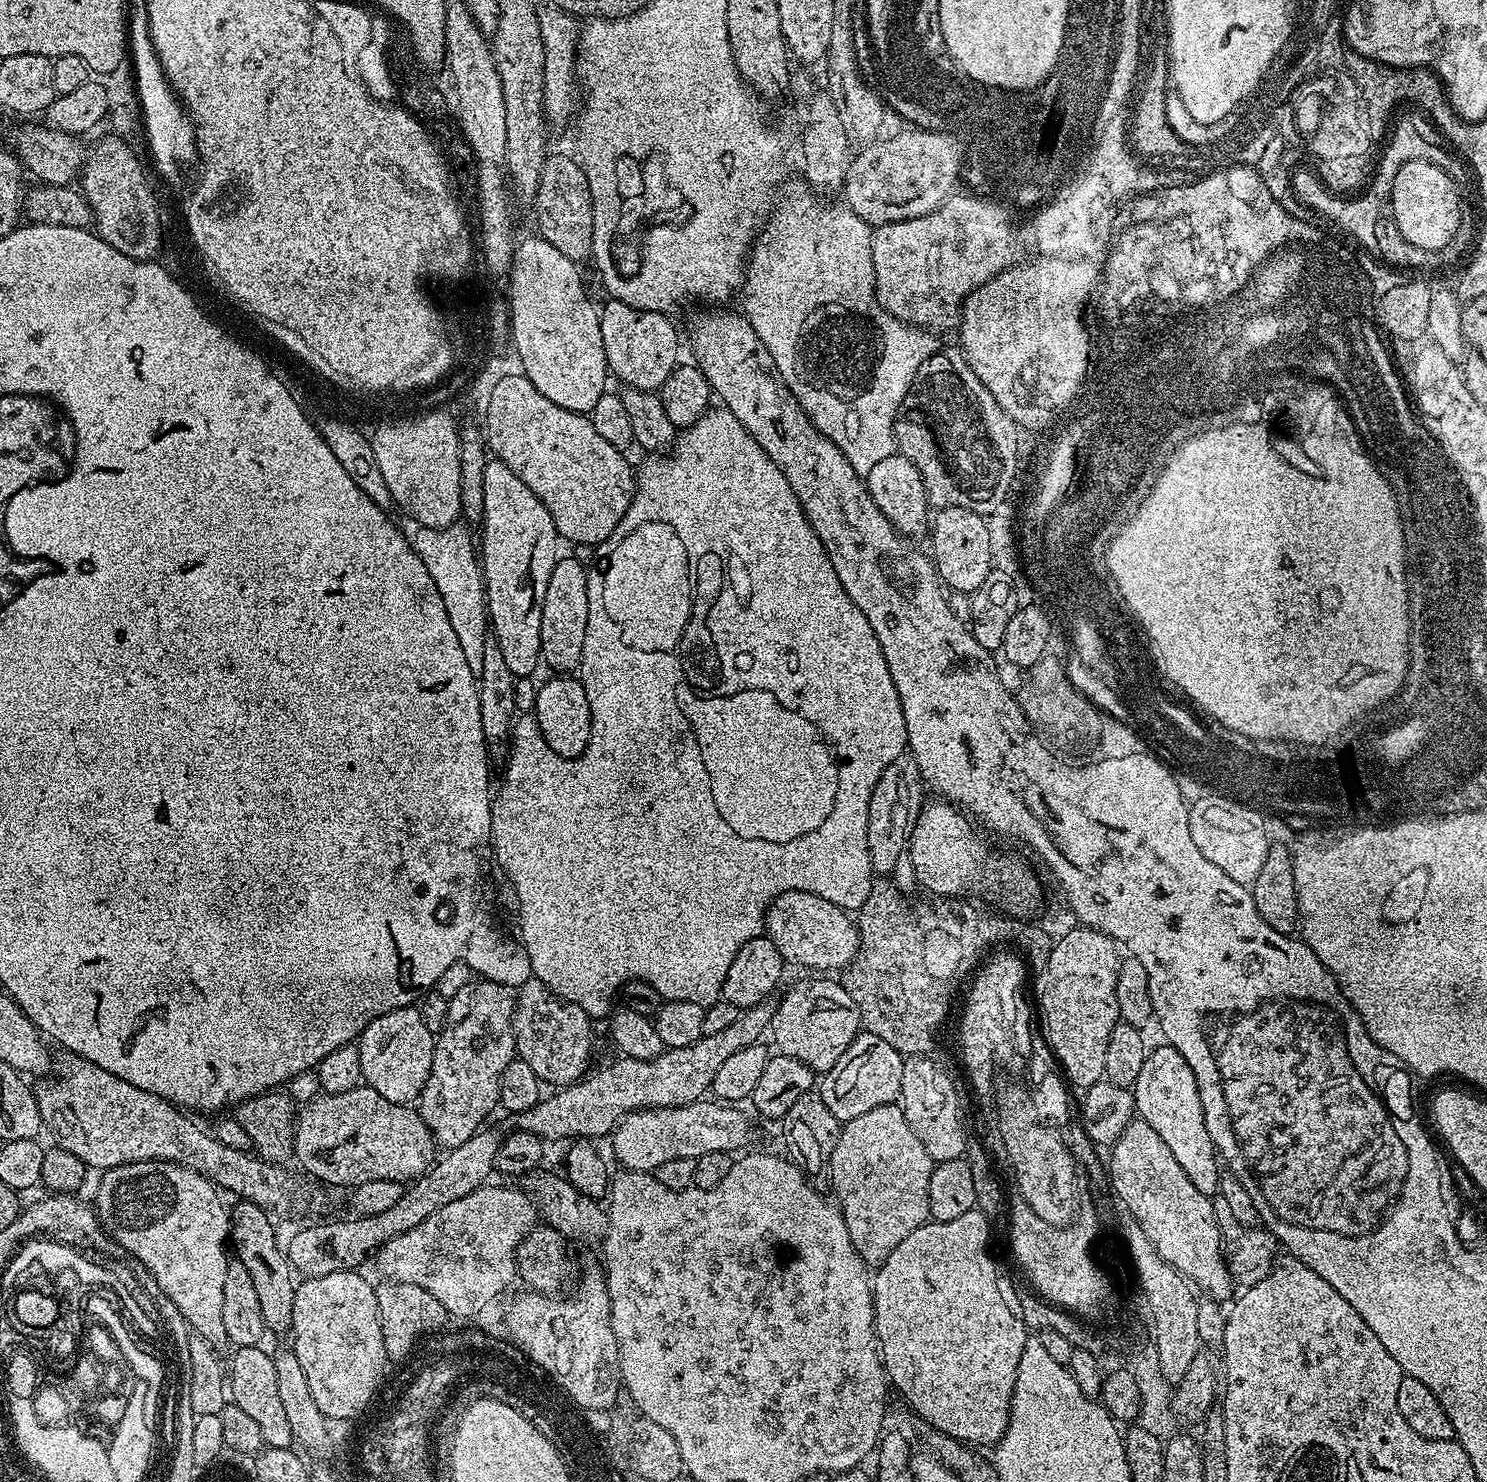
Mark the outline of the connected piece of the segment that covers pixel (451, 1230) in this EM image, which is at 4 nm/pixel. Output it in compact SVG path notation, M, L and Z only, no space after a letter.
M485 1186L466 1194L466 1198L458 1198L458 1202L450 1202L430 1214L430 1218L414 1226L414 1230L406 1230L401 1236L387 1240L374 1256L377 1266L385 1272L383 1275L422 1286L422 1290L430 1290L430 1294L434 1294L434 1298L446 1306L449 1317L457 1313L475 1312L511 1279L512 1248L532 1221L532 1209L527 1200L516 1195L516 1192L507 1192L504 1186L494 1187Z

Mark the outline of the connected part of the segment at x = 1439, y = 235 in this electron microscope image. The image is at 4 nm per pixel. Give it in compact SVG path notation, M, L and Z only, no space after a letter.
M1419 161L1406 162L1398 170L1391 186L1390 216L1395 220L1402 238L1420 248L1421 253L1431 254L1444 248L1460 228L1462 198L1453 196L1451 184L1435 168Z

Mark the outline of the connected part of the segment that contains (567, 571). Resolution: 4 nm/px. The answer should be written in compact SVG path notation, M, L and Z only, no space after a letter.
M575 555L557 559L554 570L550 574L550 582L546 582L546 598L542 602L542 642L540 654L545 665L552 667L556 674L568 674L579 669L582 658L582 646L586 642L586 622L588 621L588 568L576 561Z

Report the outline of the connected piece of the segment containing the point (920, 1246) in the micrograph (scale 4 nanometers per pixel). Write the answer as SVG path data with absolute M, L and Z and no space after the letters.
M979 1210L961 1214L950 1222L932 1220L918 1226L918 1230L914 1230L914 1234L909 1234L894 1249L894 1254L890 1254L890 1258L886 1258L886 1262L875 1269L872 1280L872 1305L876 1311L876 1338L889 1381L894 1385L895 1391L897 1388L904 1395L905 1402L921 1416L919 1419L923 1423L928 1424L931 1428L937 1428L942 1434L969 1446L995 1445L996 1441L1004 1436L1004 1431L1008 1429L1008 1420L1012 1416L1012 1391L1014 1382L1018 1378L1018 1364L1030 1335L1027 1325L1023 1322L1022 1307L1016 1297L1017 1285L1011 1284L1000 1273L1000 1268L996 1265L991 1250L988 1249L988 1243L992 1240L991 1227L993 1228L993 1225L988 1217Z

